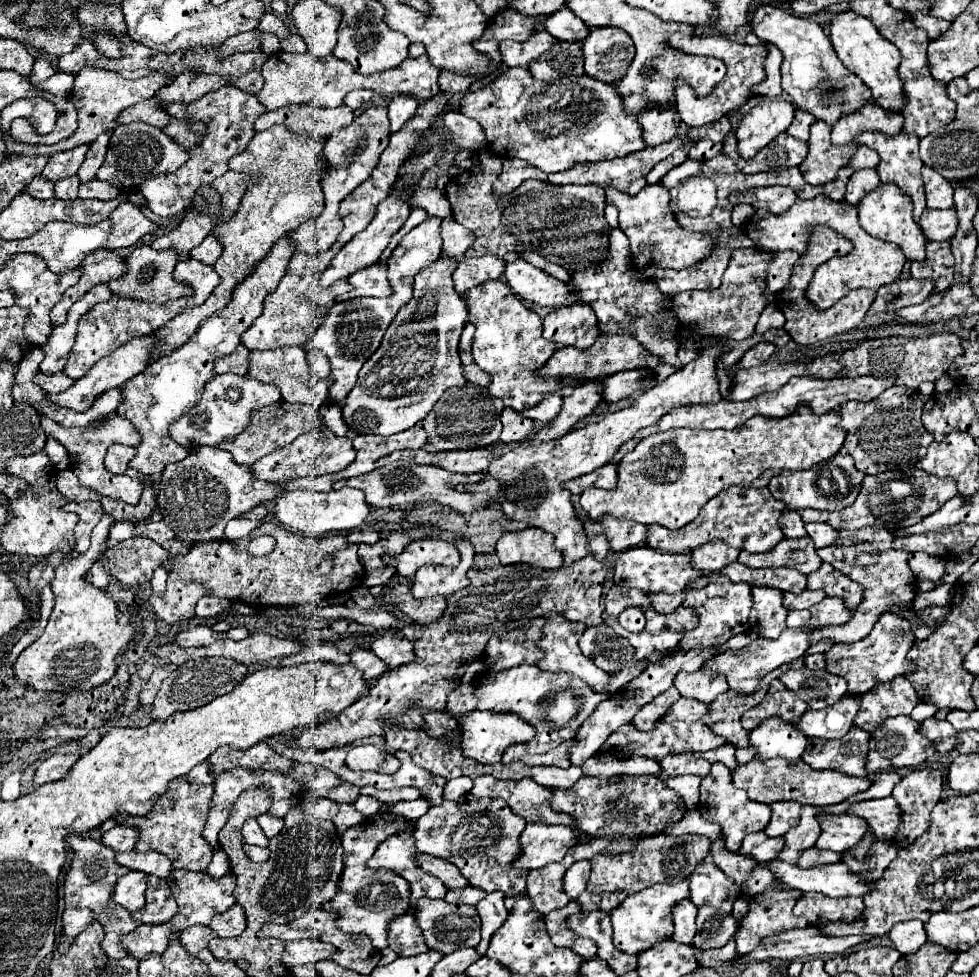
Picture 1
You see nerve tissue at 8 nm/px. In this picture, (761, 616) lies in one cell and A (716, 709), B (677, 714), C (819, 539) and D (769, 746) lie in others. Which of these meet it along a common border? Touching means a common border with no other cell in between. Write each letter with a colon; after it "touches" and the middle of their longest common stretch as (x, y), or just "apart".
A: apart
B: apart
C: apart
D: apart

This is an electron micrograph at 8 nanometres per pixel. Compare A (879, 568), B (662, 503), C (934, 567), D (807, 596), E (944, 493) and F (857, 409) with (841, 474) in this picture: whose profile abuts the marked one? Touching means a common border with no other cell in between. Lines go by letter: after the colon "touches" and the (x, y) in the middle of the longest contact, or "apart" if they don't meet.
A: apart
B: touches (803, 469)
C: apart
D: apart
E: touches (841, 508)
F: touches (853, 461)

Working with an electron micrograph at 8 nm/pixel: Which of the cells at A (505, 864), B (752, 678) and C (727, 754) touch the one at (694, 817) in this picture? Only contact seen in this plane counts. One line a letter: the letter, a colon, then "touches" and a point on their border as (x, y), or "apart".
A: apart
B: apart
C: apart

